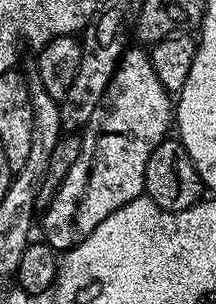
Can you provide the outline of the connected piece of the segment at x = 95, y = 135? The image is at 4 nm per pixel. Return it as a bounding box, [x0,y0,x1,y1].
[39,46,175,250]

